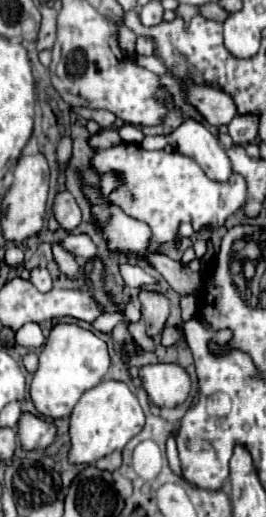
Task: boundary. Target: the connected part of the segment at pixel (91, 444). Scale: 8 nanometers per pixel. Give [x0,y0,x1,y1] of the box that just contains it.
[69,382,145,464]

